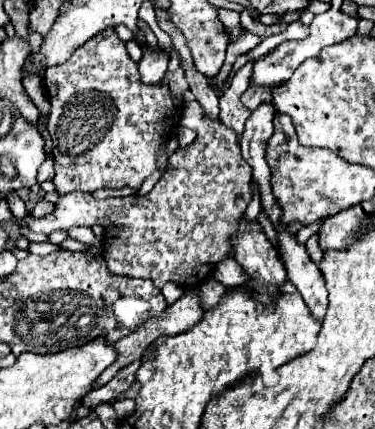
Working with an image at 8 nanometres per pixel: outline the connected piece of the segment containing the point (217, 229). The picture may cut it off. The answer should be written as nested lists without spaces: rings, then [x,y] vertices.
[[[190,101],[190,103],[184,105],[182,121],[186,121],[186,127],[196,129],[198,137],[196,137],[196,141],[194,141],[190,147],[178,149],[178,151],[172,155],[172,159],[170,159],[172,169],[154,185],[154,189],[152,189],[148,195],[144,195],[144,197],[134,197],[134,195],[130,195],[130,197],[120,197],[120,199],[96,201],[96,199],[94,199],[92,195],[88,195],[88,193],[68,193],[68,195],[62,195],[62,197],[58,199],[56,209],[54,209],[48,217],[42,217],[42,219],[34,219],[34,217],[32,217],[32,219],[30,219],[30,229],[32,229],[34,233],[50,235],[50,233],[54,233],[54,231],[58,231],[58,229],[102,225],[102,227],[106,229],[106,233],[104,233],[104,243],[108,246],[108,248],[104,248],[103,257],[106,263],[108,263],[108,269],[110,269],[112,273],[128,275],[128,277],[140,277],[140,279],[152,279],[156,287],[162,287],[166,281],[176,281],[180,287],[194,287],[194,285],[200,285],[204,279],[208,279],[208,275],[212,273],[212,269],[226,257],[226,253],[228,253],[228,249],[230,249],[230,239],[236,235],[236,229],[238,229],[238,225],[240,225],[240,219],[242,219],[242,215],[244,215],[248,203],[252,201],[252,169],[248,169],[248,163],[244,161],[244,157],[242,157],[242,153],[240,153],[238,135],[236,135],[232,129],[224,127],[220,121],[208,121],[208,119],[202,115],[202,109],[200,109],[200,105],[198,105],[196,101]]]

